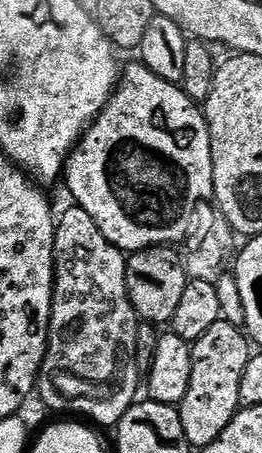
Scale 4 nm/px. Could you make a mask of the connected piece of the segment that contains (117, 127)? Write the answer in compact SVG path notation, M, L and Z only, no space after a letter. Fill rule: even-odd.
M136 62L128 69L123 69L116 85L116 91L109 98L107 106L103 108L100 115L88 125L83 133L82 139L72 149L66 161L66 180L68 176L68 188L72 191L75 203L85 212L90 214L98 229L106 236L114 247L120 248L125 254L143 252L146 248L159 248L161 246L176 246L189 239L194 228L194 221L198 216L198 209L201 207L200 199L213 199L212 187L214 186L214 170L212 169L212 139L208 129L208 120L205 118L201 105L184 92L179 83L164 81L144 66Z

